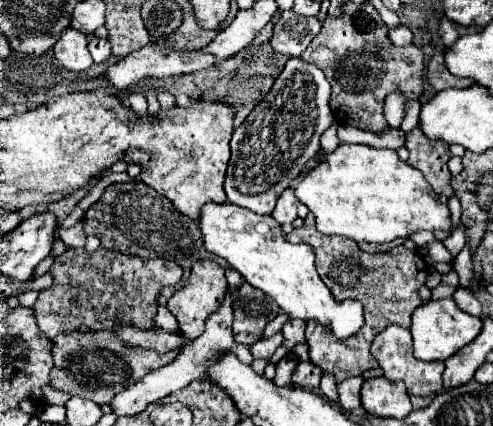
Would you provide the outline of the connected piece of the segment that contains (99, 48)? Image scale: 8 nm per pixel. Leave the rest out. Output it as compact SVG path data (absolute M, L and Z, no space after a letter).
M88 36L90 38L90 44L88 44L88 50L94 58L96 64L102 64L102 62L108 62L112 52L110 52L110 42L106 42L104 38L94 38L94 36Z

